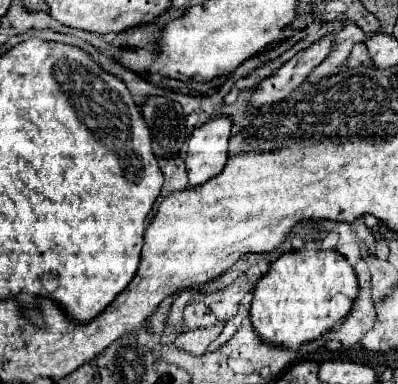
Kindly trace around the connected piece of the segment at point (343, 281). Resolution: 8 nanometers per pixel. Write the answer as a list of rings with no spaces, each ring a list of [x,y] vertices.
[[[306,241],[302,249],[292,249],[282,253],[270,269],[260,277],[254,287],[254,299],[250,307],[250,321],[254,329],[266,343],[298,349],[302,343],[318,339],[320,335],[328,333],[334,325],[342,323],[344,317],[350,313],[354,299],[358,295],[358,279],[346,257],[338,249],[322,249],[320,241]]]

